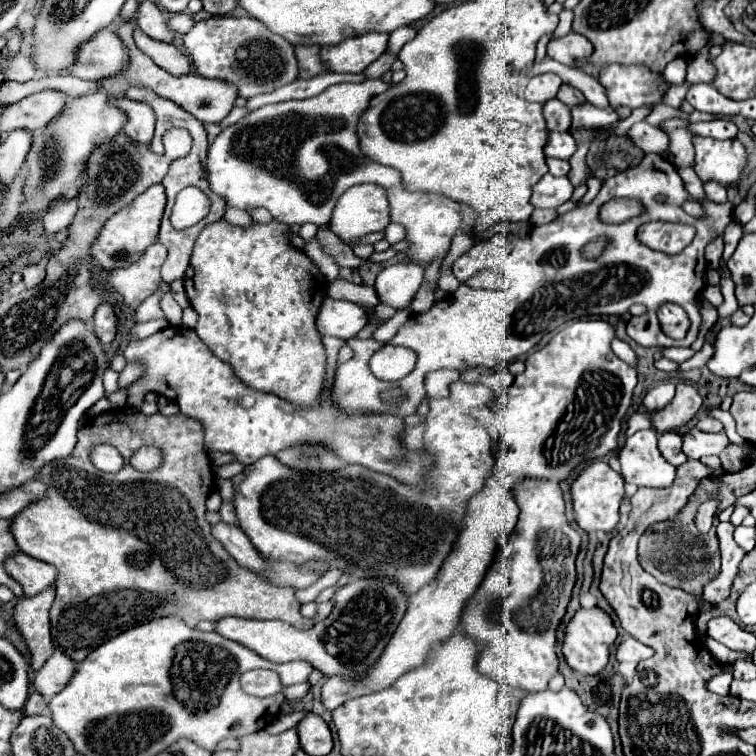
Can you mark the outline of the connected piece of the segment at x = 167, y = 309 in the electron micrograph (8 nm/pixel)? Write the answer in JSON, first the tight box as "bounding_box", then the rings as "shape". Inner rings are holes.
{"bounding_box":[161,292,183,326],"shape":[[[171,292],[163,296],[161,308],[163,308],[163,312],[165,312],[165,318],[169,318],[169,324],[171,324],[171,326],[181,324],[181,314],[183,314],[183,310],[181,310],[181,306],[173,300],[173,294],[171,294]]]}

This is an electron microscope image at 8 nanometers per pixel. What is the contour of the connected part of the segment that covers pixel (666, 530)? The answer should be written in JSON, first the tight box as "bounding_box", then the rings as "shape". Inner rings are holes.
{"bounding_box":[639,480,721,594],"shape":[[[711,480],[699,482],[695,492],[691,494],[687,506],[675,516],[675,520],[657,522],[649,526],[639,540],[639,564],[659,582],[683,588],[687,592],[699,594],[699,590],[719,574],[719,542],[717,538],[705,538],[697,532],[693,524],[695,510],[701,502],[711,500],[713,494],[721,494],[721,484],[713,486]]]}

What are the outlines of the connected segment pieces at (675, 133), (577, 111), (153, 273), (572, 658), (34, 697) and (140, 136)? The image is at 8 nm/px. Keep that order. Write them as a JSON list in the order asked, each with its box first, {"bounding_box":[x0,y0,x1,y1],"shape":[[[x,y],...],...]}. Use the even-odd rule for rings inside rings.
[{"bounding_box":[661,118,695,168],"shape":[[[679,118],[667,120],[667,122],[661,124],[667,130],[669,138],[671,138],[671,152],[673,152],[673,160],[671,162],[677,168],[693,168],[695,166],[695,164],[689,164],[689,158],[695,156],[693,154],[693,144],[691,144],[693,134],[683,128],[685,124],[689,124],[689,122],[679,120]]]},{"bounding_box":[571,102,619,128],"shape":[[[585,102],[583,106],[571,108],[573,124],[571,128],[581,128],[581,126],[613,126],[619,122],[619,114],[615,110],[599,110]]]},{"bounding_box":[109,242,167,308],"shape":[[[157,242],[149,246],[145,256],[135,264],[113,270],[109,282],[119,294],[123,294],[127,306],[137,308],[147,296],[151,296],[157,290],[161,282],[159,268],[165,258],[167,258],[167,248],[161,242]]]},{"bounding_box":[561,606,617,674],"shape":[[[599,606],[589,610],[579,608],[565,626],[565,636],[561,640],[561,654],[573,670],[581,674],[599,674],[609,660],[609,646],[615,642],[615,638],[617,630],[613,626],[611,616],[605,610],[601,610]]]},{"bounding_box":[23,692,47,716],"shape":[[[33,692],[33,694],[27,698],[27,702],[25,702],[25,706],[23,706],[23,712],[25,712],[25,716],[45,714],[45,712],[47,712],[47,702],[45,702],[37,692]]]},{"bounding_box":[109,98,155,144],"shape":[[[109,98],[109,104],[127,114],[127,122],[123,128],[129,138],[133,138],[135,142],[145,142],[145,144],[151,142],[153,130],[155,130],[155,114],[151,106],[129,100],[129,98]]]}]

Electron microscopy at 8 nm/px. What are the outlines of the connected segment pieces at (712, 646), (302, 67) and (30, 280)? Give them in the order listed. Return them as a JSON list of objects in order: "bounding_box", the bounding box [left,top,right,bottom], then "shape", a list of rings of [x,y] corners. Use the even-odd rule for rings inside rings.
[{"bounding_box":[707,638,741,664],"shape":[[[707,638],[707,648],[711,650],[711,654],[713,654],[721,664],[733,662],[735,658],[739,658],[739,656],[741,656],[741,654],[737,654],[737,652],[731,652],[731,650],[729,650],[729,648],[725,648],[723,644],[715,642],[713,638]]]},{"bounding_box":[295,46,325,78],"shape":[[[295,46],[295,56],[299,62],[299,78],[311,78],[325,72],[319,60],[319,46]]]},{"bounding_box":[23,264,45,288],"shape":[[[27,264],[23,268],[23,282],[27,288],[33,288],[37,284],[41,284],[41,280],[45,278],[45,268],[43,264]]]}]

